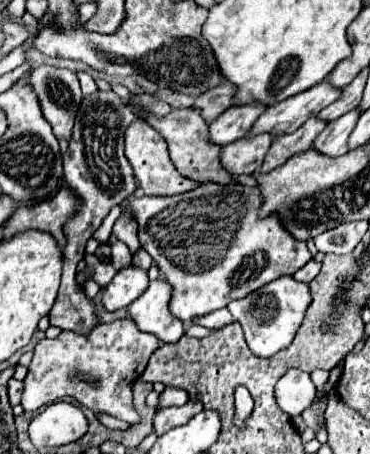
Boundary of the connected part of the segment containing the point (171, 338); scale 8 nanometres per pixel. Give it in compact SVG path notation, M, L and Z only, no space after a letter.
M160 276L150 282L148 290L128 306L136 326L144 332L156 334L162 342L176 342L184 334L184 322L170 312L170 298L172 286Z

